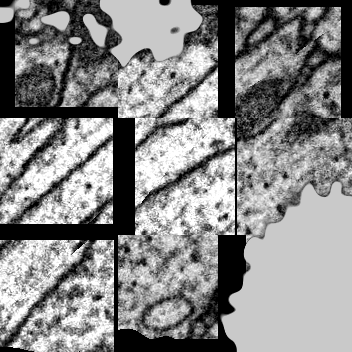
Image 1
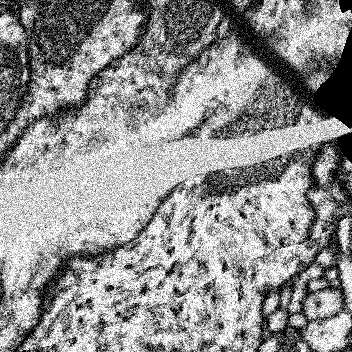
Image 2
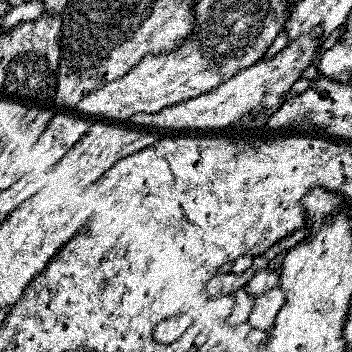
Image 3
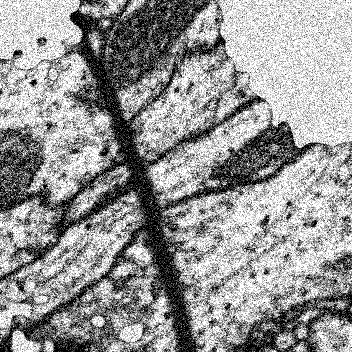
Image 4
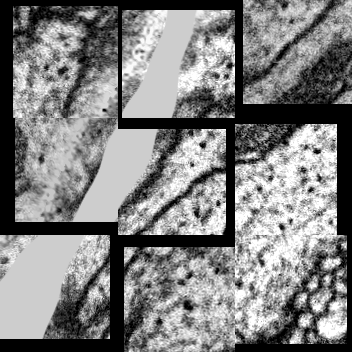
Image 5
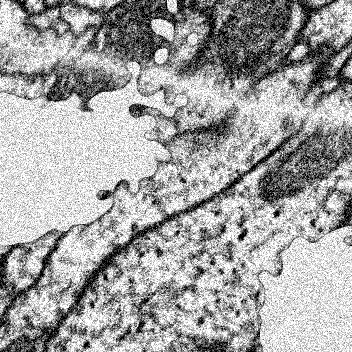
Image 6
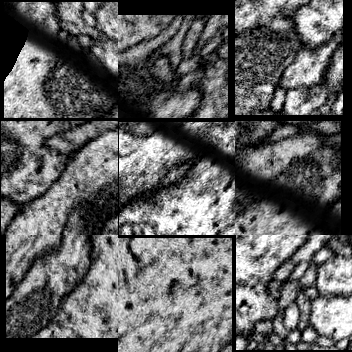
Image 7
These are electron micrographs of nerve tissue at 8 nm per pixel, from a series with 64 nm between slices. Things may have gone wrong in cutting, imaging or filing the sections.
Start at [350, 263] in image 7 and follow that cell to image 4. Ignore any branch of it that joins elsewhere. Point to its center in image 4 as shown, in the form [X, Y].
[284, 341]

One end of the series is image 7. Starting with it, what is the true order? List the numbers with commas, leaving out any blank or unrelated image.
7, 2, 6, 3, 1, 4, 5

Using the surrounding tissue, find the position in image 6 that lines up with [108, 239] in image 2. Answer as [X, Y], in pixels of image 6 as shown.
[142, 219]

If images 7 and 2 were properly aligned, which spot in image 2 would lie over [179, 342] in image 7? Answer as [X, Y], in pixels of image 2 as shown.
[171, 351]

